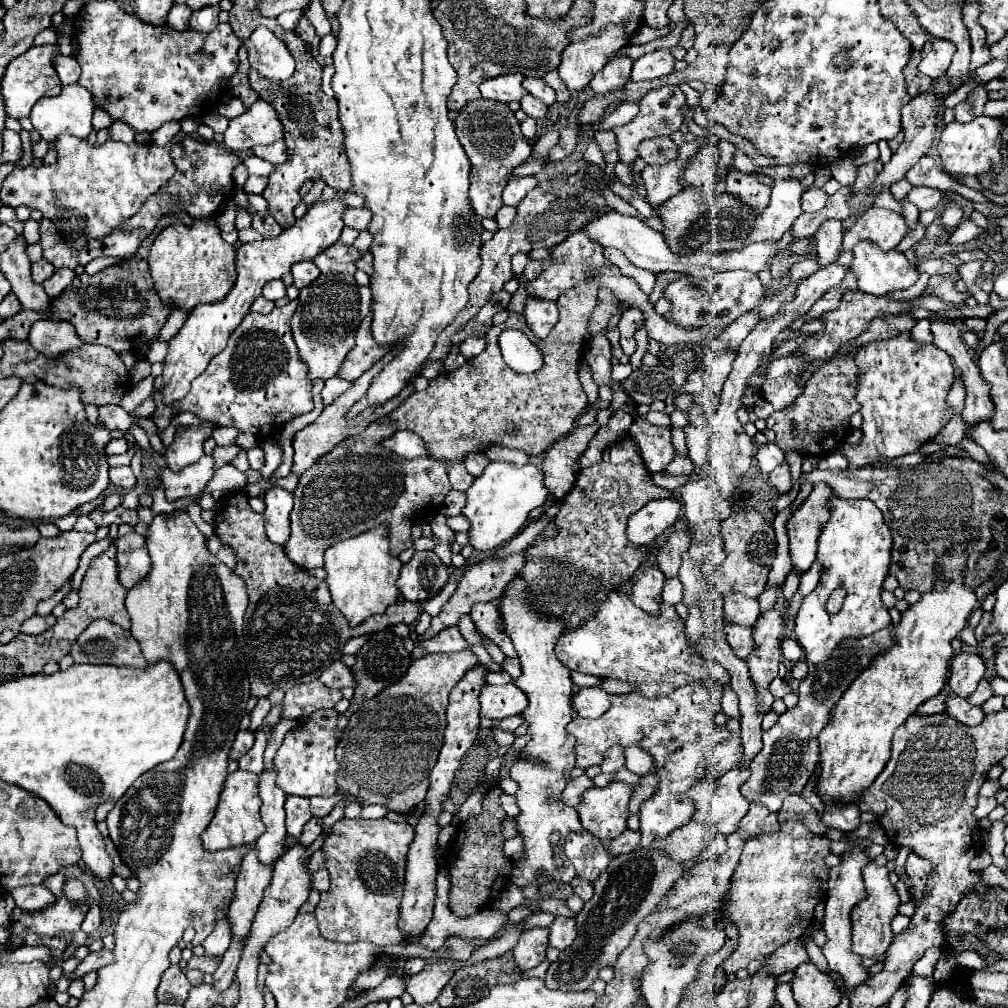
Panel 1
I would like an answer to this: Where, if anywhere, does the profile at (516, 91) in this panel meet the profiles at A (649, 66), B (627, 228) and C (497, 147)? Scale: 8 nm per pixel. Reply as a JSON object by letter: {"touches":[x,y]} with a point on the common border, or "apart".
{"A":"apart","B":"apart","C":{"touches":[494,100]}}

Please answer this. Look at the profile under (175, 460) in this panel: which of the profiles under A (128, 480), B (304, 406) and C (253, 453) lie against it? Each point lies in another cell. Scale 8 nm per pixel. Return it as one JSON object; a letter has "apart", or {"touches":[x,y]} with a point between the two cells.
{"A":"apart","B":{"touches":[210,420]},"C":"apart"}

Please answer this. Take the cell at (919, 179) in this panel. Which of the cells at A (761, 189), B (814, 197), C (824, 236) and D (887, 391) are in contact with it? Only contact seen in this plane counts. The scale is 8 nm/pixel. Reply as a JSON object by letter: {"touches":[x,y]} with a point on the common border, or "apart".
{"A":"apart","B":"apart","C":"apart","D":"apart"}

